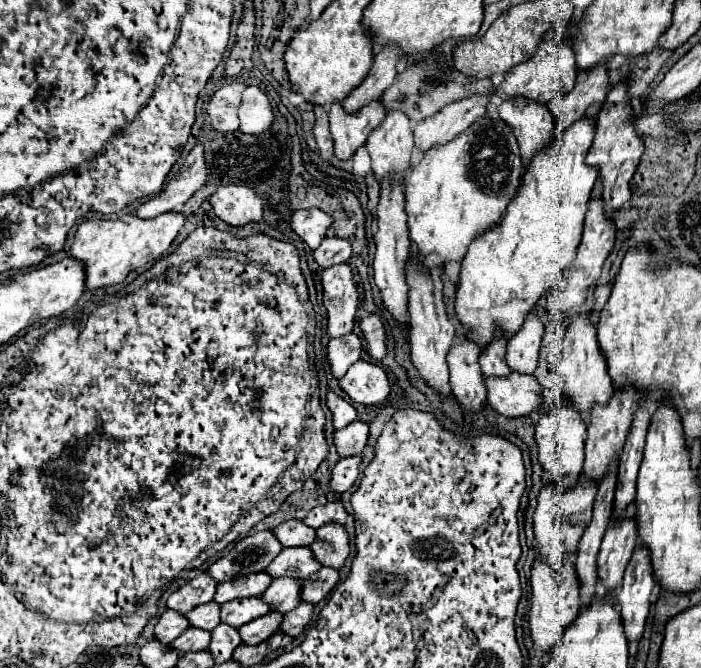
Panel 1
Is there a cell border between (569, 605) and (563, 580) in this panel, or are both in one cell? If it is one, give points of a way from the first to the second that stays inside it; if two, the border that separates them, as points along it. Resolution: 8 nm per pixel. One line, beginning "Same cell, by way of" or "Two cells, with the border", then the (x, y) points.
Same cell, by way of (572, 595)

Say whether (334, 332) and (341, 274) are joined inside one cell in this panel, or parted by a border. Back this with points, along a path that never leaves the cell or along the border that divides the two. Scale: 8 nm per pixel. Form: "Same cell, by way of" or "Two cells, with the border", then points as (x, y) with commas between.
Same cell, by way of (335, 324), (345, 317), (346, 280)

